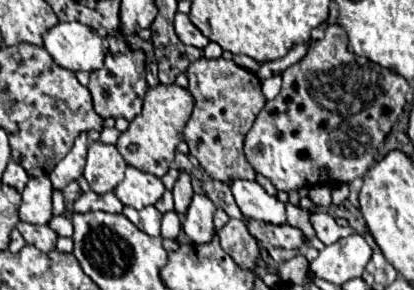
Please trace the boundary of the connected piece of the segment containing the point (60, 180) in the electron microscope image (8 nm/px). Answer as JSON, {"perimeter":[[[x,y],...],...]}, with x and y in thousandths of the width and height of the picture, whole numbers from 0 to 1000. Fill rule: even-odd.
{"perimeter":[[[200,455],[186,483],[181,503],[171,510],[171,524],[128,579],[128,593],[118,600],[123,634],[133,655],[152,655],[167,628],[186,621],[200,600],[200,572],[205,572],[205,538],[210,538],[210,510],[239,476],[239,455]]]}

